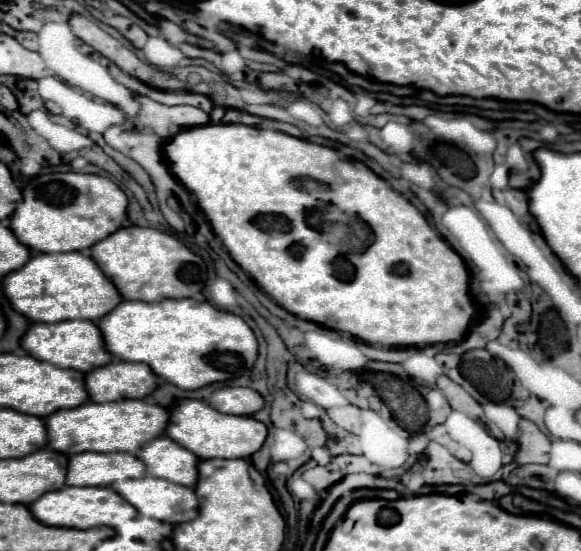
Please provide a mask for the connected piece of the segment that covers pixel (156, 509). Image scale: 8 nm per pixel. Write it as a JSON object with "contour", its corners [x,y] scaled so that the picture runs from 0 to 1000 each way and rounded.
{"contour":[[[253,849],[246,857],[246,868],[212,868],[212,875],[194,875],[188,882],[176,884],[191,884],[208,904],[215,904],[222,915],[229,915],[229,922],[239,933],[277,944],[277,947],[312,951],[318,944],[332,944],[343,929],[343,915],[339,915],[339,900],[336,900],[332,886],[308,882],[308,878],[298,878],[281,868],[263,868],[253,860]]]}

